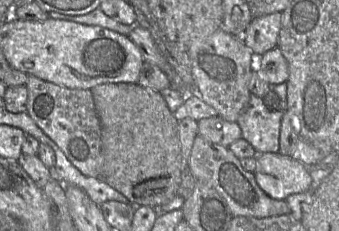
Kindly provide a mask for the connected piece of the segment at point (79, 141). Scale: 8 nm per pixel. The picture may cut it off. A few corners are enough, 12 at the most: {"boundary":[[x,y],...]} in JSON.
{"boundary":[[28,76],[26,113],[83,175],[101,178],[90,90]]}

